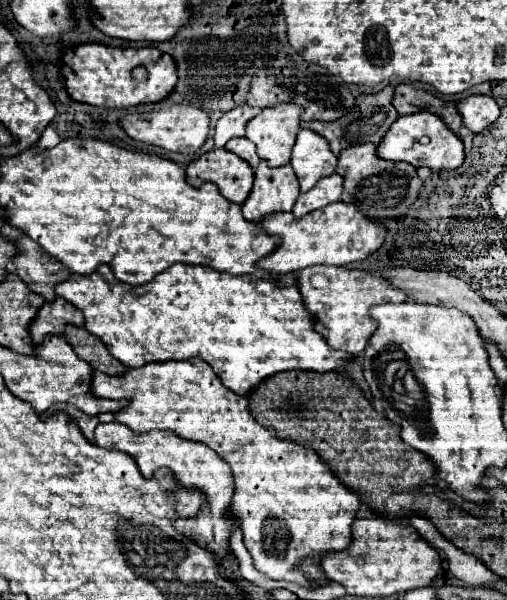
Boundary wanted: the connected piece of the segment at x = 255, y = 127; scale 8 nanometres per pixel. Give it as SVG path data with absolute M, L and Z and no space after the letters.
M282 102L282 104L278 104L278 106L262 108L260 114L254 116L254 118L246 124L246 138L256 144L258 156L260 156L262 160L266 160L268 166L278 168L278 166L290 162L290 152L292 152L296 134L298 134L298 130L300 130L300 114L302 114L302 106L292 104L292 102Z

